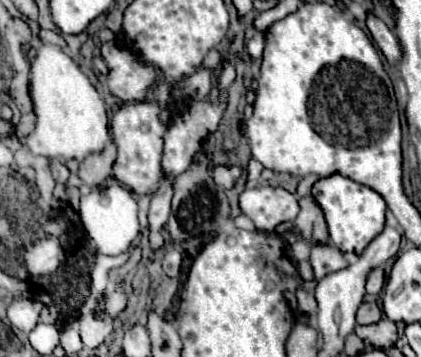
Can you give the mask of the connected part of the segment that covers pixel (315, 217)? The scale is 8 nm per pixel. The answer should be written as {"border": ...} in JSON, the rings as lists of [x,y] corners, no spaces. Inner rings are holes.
{"border":[[[308,194],[304,198],[298,198],[298,204],[300,204],[300,214],[296,216],[294,226],[302,232],[302,236],[308,242],[326,242],[328,240],[326,220],[314,196]]]}

